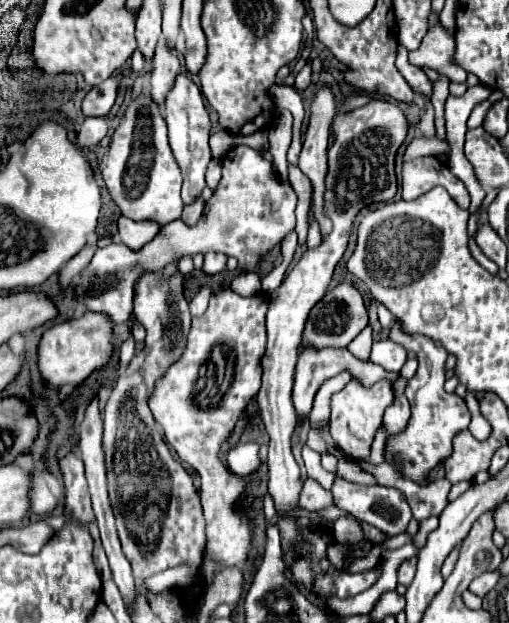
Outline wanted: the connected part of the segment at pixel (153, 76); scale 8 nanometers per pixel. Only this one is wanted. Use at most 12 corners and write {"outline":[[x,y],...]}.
{"outline":[[164,39],[150,61],[150,93],[158,105],[178,75]]}

